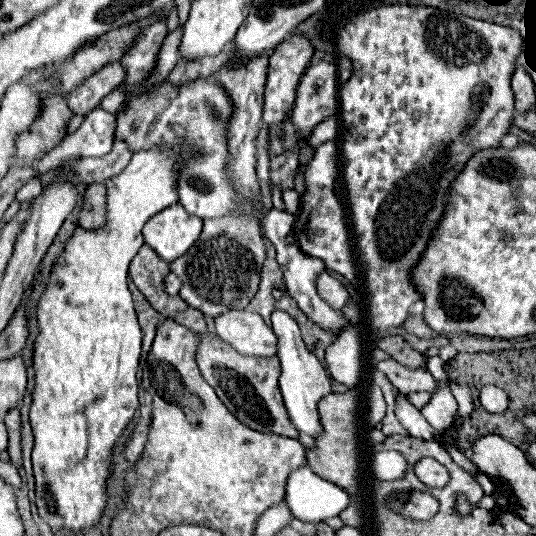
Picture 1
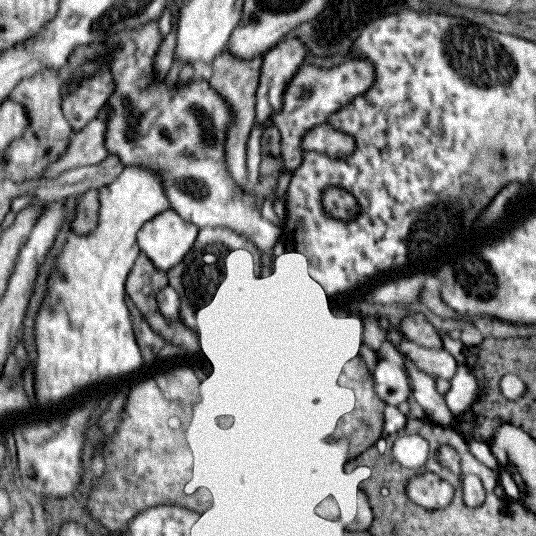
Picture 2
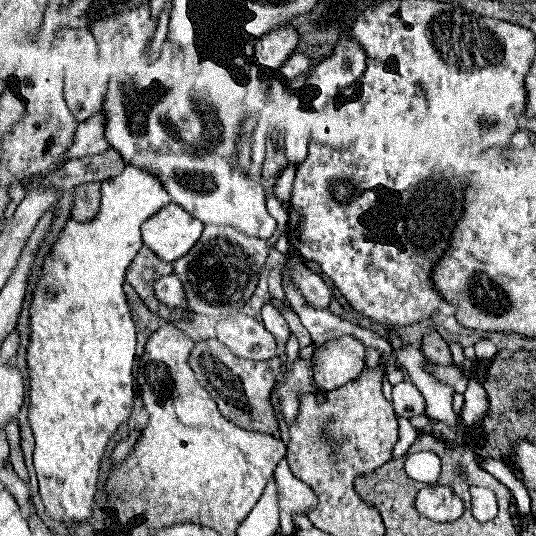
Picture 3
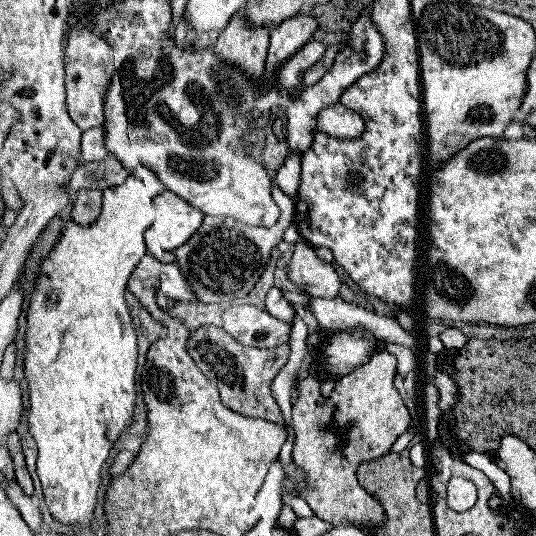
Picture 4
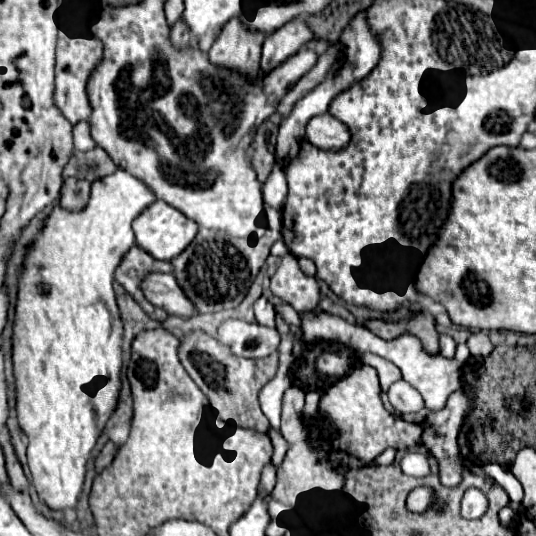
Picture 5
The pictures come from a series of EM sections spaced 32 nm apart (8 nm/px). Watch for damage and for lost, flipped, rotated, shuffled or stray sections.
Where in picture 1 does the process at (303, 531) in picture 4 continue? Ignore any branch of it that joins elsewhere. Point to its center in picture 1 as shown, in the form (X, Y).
(349, 535)

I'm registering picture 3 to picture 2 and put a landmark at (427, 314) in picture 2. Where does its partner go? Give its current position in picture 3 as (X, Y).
(442, 334)

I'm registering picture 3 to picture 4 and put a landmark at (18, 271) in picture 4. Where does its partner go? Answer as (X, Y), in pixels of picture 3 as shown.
(17, 263)

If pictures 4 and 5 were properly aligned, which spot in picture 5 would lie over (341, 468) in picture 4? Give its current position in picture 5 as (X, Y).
(330, 479)

